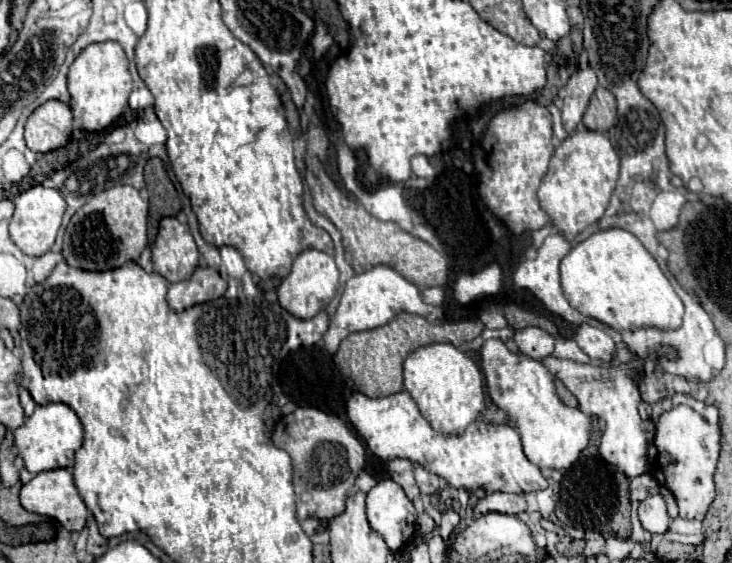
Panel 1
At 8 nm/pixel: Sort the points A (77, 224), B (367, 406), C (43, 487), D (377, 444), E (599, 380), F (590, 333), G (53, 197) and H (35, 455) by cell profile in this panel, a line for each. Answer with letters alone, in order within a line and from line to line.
A
B D
C
E
F
G
H

